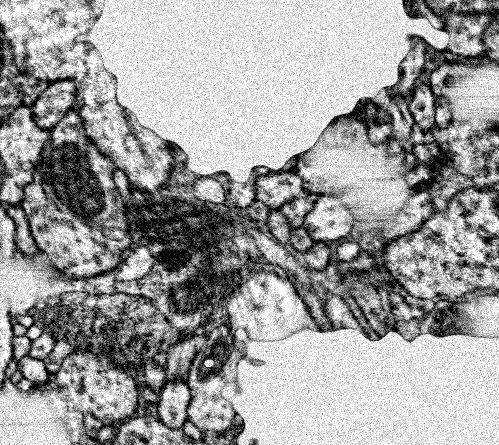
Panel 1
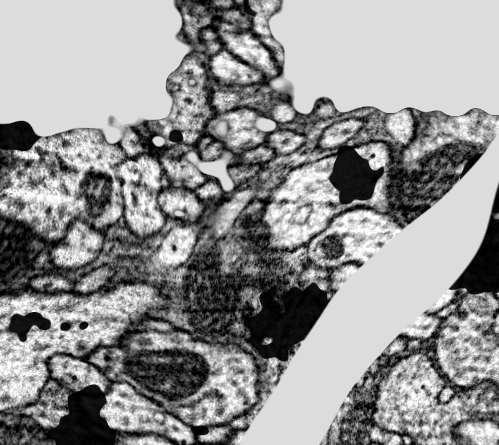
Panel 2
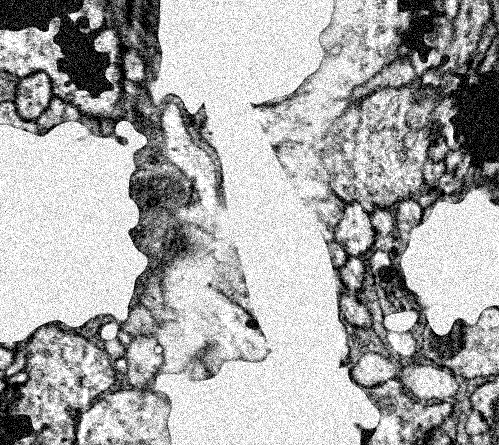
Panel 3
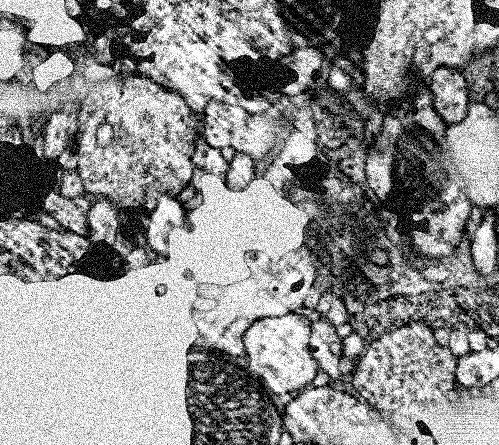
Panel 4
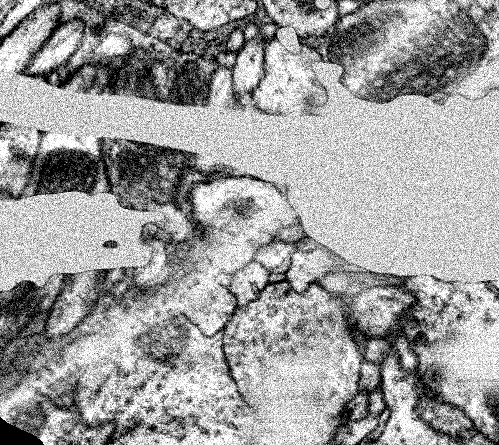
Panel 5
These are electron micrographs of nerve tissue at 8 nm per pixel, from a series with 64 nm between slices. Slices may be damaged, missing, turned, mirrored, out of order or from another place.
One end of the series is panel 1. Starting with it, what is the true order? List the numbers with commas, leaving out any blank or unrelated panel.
1, 2, 3, 4, 5

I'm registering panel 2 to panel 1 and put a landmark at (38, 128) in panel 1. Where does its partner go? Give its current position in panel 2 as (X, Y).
(111, 393)

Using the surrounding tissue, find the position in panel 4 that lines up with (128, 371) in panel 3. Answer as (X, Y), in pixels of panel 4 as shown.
(339, 373)

